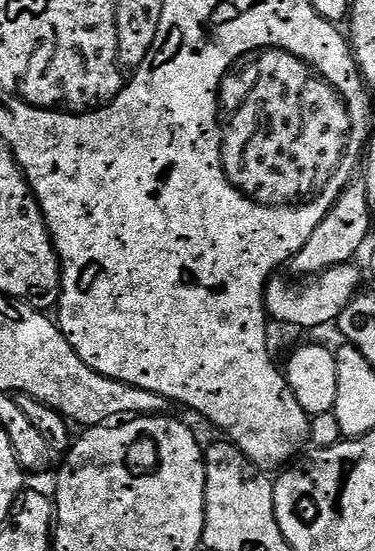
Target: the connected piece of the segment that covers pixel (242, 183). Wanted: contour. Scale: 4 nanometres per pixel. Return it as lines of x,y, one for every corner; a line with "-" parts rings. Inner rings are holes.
262,48
260,52
240,61
233,71
225,77
221,84
221,95
219,97
219,115
221,117
221,157
227,178
247,198
251,198
257,204
266,206
292,206
298,202
304,202
316,197
329,184
333,171
341,164
345,156
345,147
349,144
349,135
353,132
353,120
351,110
345,104
345,99
325,81
325,77
318,76
309,65
304,64
295,54
285,52
281,48

